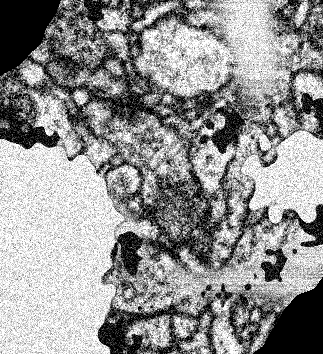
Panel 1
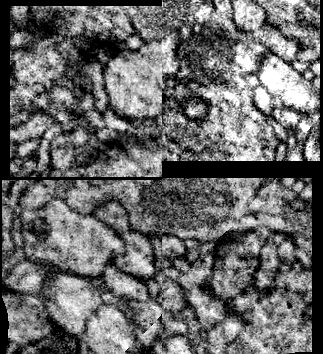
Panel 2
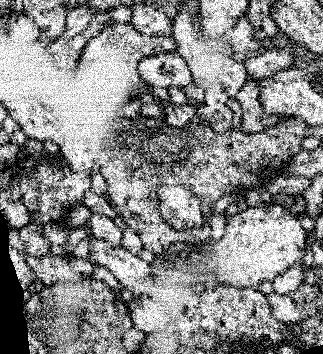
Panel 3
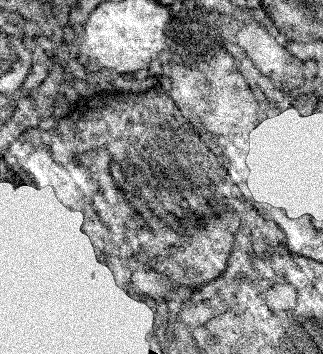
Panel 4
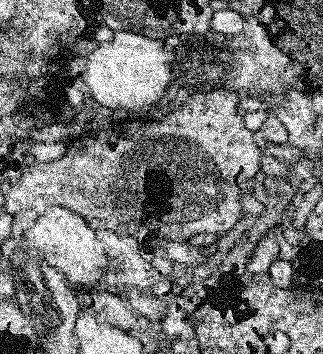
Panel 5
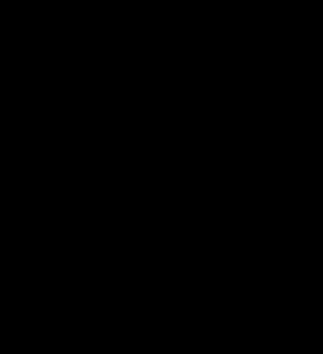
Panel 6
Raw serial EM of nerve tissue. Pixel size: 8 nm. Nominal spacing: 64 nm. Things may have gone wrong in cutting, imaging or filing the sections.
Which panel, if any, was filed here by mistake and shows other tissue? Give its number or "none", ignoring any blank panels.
none

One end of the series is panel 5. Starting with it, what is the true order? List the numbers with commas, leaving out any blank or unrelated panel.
5, 2, 4, 3, 1

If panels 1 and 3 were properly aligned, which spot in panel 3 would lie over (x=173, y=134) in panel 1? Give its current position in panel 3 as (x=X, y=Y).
(x=216, y=186)

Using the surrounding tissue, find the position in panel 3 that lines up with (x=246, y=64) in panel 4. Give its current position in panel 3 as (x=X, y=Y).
(x=129, y=242)

